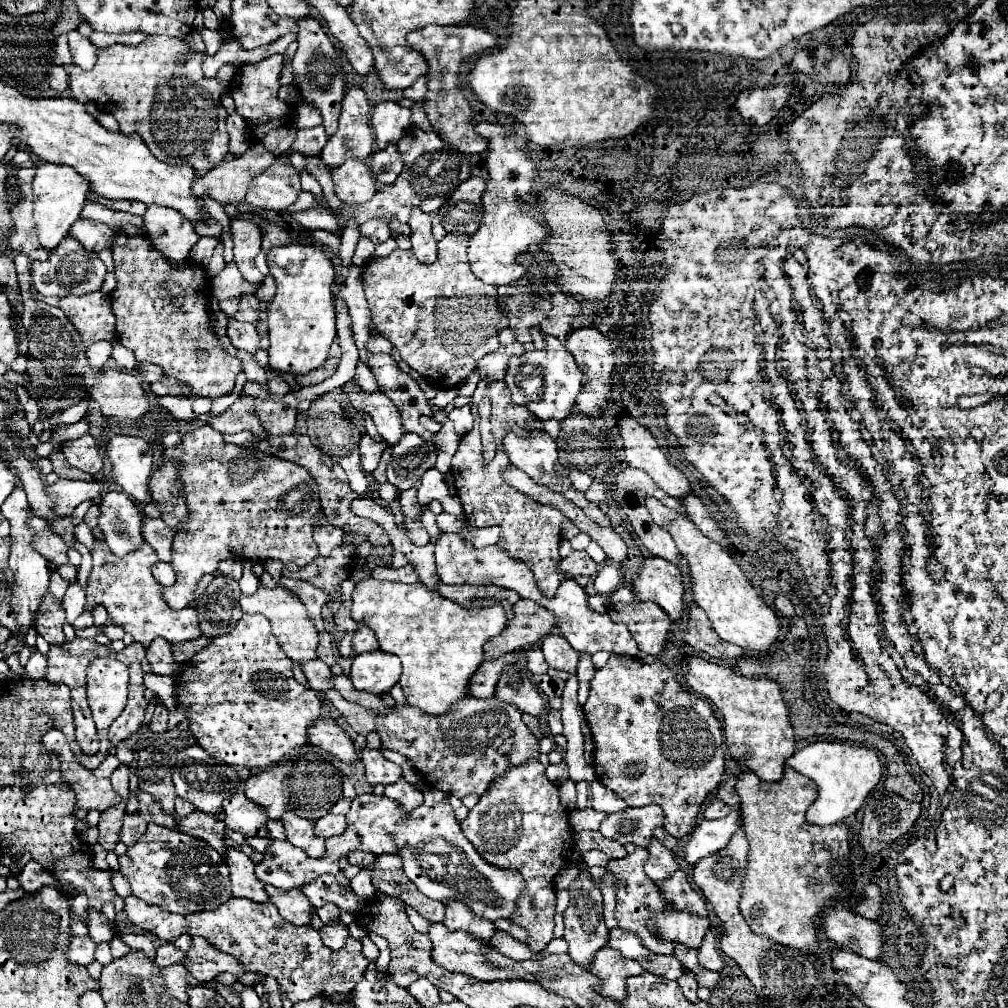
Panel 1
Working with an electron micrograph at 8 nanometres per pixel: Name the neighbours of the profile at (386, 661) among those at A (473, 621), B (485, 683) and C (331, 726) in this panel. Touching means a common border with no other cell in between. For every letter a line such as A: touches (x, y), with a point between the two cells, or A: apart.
A: touches (399, 660)
B: apart
C: apart

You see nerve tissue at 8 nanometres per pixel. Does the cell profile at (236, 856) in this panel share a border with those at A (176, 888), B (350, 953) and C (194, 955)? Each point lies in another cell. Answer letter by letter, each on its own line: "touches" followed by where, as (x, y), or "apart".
A: touches (229, 874)
B: touches (250, 899)
C: apart

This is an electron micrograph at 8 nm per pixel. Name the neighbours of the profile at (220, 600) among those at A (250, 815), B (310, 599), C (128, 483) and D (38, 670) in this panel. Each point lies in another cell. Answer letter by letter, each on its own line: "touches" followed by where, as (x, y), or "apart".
A: apart
B: apart
C: apart
D: apart

